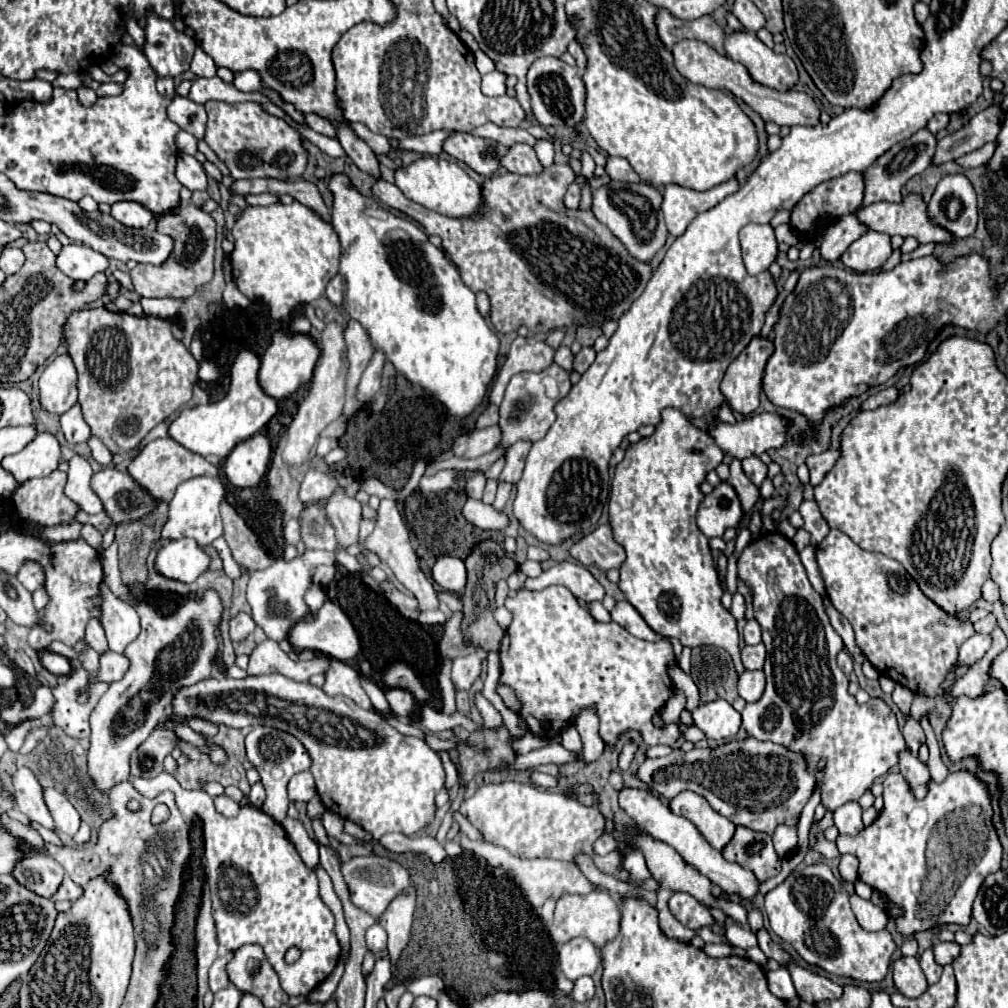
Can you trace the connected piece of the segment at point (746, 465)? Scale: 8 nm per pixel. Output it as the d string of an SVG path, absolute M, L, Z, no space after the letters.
M749 457L747 461L741 461L741 467L745 471L745 475L759 487L763 483L763 479L767 477L767 465L759 459L759 457Z

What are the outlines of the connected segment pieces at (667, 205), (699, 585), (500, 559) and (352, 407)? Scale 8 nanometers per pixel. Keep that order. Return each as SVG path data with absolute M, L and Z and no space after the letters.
M729 179L727 183L721 183L709 191L693 191L681 185L665 185L663 189L663 203L661 209L665 213L667 229L673 237L679 237L685 233L687 225L703 211L709 211L719 201L723 201L727 195L735 193L739 189L735 179Z
M665 409L663 421L657 425L655 433L639 443L631 445L625 453L625 459L617 465L613 483L611 483L611 501L609 501L609 519L613 527L615 541L621 543L627 551L627 559L621 565L619 587L625 593L627 601L641 613L645 623L663 637L675 637L683 647L713 645L731 653L735 667L743 673L739 659L739 631L735 617L721 605L721 587L717 579L717 569L707 545L707 537L699 531L695 523L695 513L703 501L699 483L705 481L707 471L715 469L723 461L723 451L707 437L707 431L701 431L689 423L689 419L679 409Z
M483 541L475 551L467 557L467 589L463 597L463 635L465 641L477 645L485 651L499 651L499 643L503 637L503 629L493 619L495 609L495 583L499 579L507 579L513 571L517 571L517 563L513 559L505 559L505 551L497 541Z
M349 321L349 327L345 331L345 345L349 361L349 371L345 379L345 415L353 417L361 409L361 403L357 399L357 385L373 357L373 347L367 331L357 321Z

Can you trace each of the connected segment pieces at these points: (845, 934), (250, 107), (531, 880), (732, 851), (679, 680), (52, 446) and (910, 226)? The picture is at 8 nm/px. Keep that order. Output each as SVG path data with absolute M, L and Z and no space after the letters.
M825 863L799 867L797 871L793 871L781 885L777 885L765 895L765 911L767 911L773 933L779 935L785 943L789 943L801 955L805 963L817 965L831 975L849 977L849 979L857 979L865 983L879 983L885 979L891 965L891 955L895 951L895 941L891 933L887 929L871 933L871 931L865 931L857 923L849 907L847 889L841 885L841 881L833 875L833 871Z
M207 101L205 109L209 115L205 143L217 153L221 161L225 161L231 171L231 177L295 179L303 175L307 167L307 151L303 147L303 137L285 119L269 115L255 101L233 105L221 101Z
M461 833L461 847L465 851L471 851L475 857L483 857L489 865L493 867L501 867L505 869L513 879L515 883L519 885L519 889L523 891L525 899L531 903L533 909L539 909L543 907L543 903L547 899L559 899L561 895L567 895L567 893L579 893L579 895L585 895L585 893L591 893L591 891L599 891L597 885L593 885L577 867L575 863L569 863L569 861L557 861L557 859L519 859L515 855L511 855L507 849L503 847L495 847L491 843L479 843L479 841L471 841L467 835Z
M737 827L733 839L723 847L723 857L755 873L759 881L781 873L781 857L773 849L771 835L747 827Z
M673 663L673 665L669 667L669 675L671 675L675 687L681 689L681 691L685 693L685 697L687 697L687 705L685 705L685 707L687 707L689 711L693 711L693 709L699 705L699 689L697 689L697 685L691 681L691 677L687 677L687 675L681 671L679 663Z
M39 433L23 451L13 453L1 461L1 465L11 471L17 483L23 483L33 477L47 477L57 469L61 459L59 441L51 433Z
M909 195L899 205L889 205L887 201L867 205L857 211L857 217L871 229L887 235L915 237L919 243L945 243L953 235L945 229L933 225L927 217L927 205L921 195Z

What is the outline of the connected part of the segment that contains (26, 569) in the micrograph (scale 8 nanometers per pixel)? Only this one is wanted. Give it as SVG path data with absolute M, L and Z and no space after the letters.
M29 561L29 563L25 563L23 567L21 567L21 571L17 573L17 577L19 577L19 581L23 583L23 587L27 589L27 591L37 591L37 589L41 589L43 587L43 581L45 581L45 575L43 575L43 569L41 569L41 565L39 563L33 563L33 561Z

